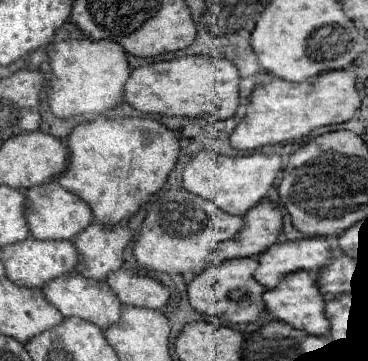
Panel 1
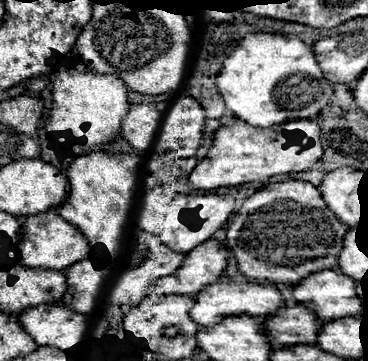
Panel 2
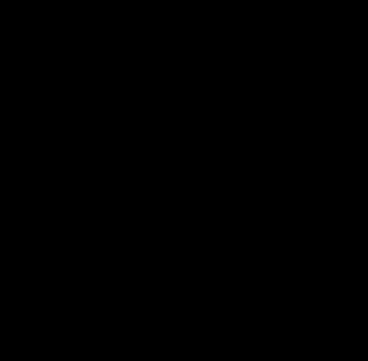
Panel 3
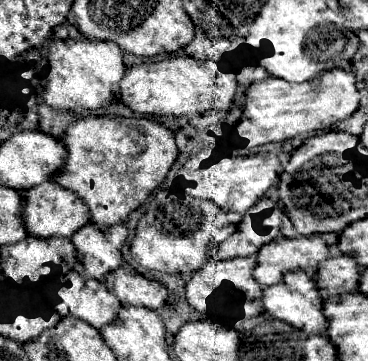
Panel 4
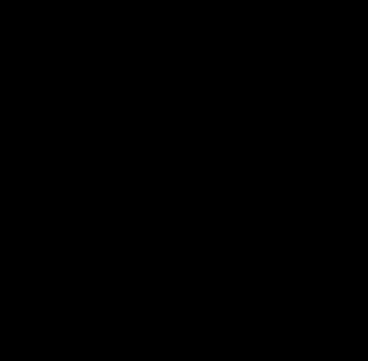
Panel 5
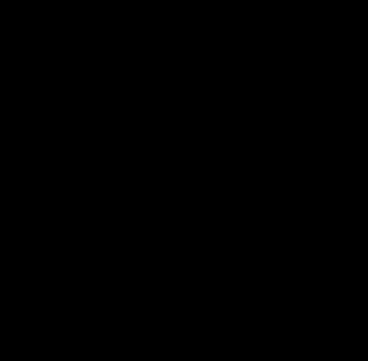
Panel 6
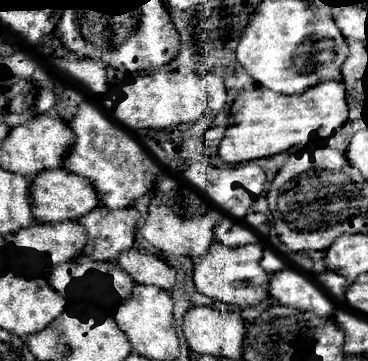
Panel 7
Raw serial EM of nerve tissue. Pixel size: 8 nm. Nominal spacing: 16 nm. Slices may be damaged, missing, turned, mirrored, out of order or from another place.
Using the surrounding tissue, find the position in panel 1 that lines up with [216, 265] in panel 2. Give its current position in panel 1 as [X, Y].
[273, 224]

